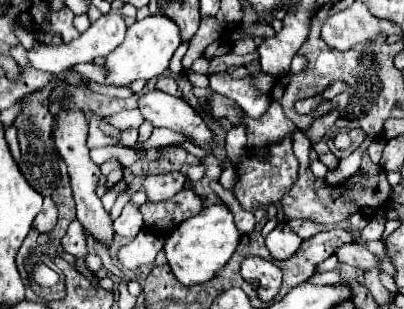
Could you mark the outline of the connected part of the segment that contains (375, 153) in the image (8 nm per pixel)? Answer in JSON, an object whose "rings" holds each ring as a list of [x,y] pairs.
{"rings":[[[379,137],[373,140],[370,146],[368,147],[368,154],[375,164],[378,164],[380,162],[382,151],[384,149],[386,141],[388,141],[386,138]]]}

